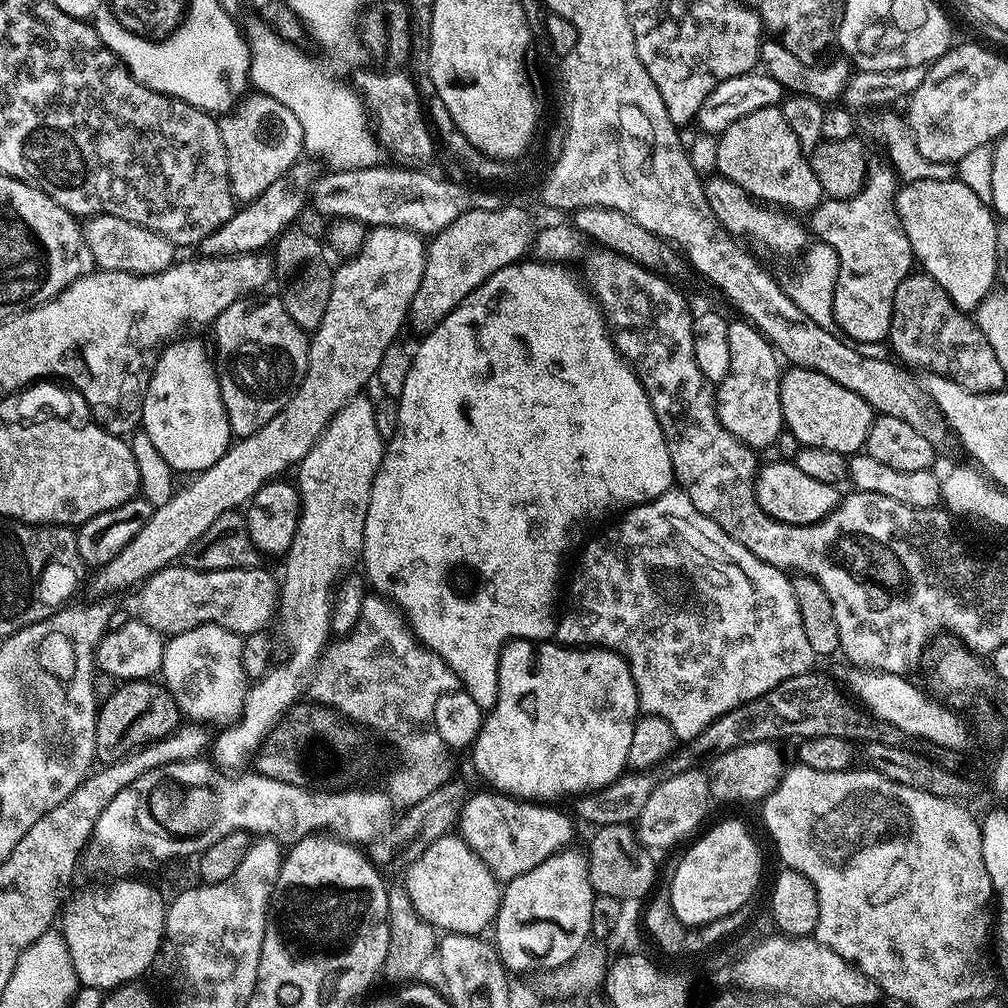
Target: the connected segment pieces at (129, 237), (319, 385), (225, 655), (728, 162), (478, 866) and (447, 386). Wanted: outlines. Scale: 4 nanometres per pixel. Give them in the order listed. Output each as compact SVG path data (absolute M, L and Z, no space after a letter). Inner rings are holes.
M103 214L89 216L83 221L82 231L86 246L90 246L93 265L106 272L149 276L173 267L174 261L177 259L177 245L170 243L165 236L154 230L146 230L134 222L126 222L122 218Z
M372 228L365 235L355 255L345 259L344 265L333 271L333 289L330 291L326 312L308 341L308 369L304 381L300 383L290 402L286 402L286 406L282 406L282 410L274 414L274 418L270 418L270 422L266 422L262 430L237 439L222 454L222 458L218 458L218 462L211 464L205 472L193 479L196 480L193 484L176 490L164 506L152 509L150 522L146 522L146 526L142 526L142 530L138 530L138 534L130 538L124 549L93 575L96 577L92 580L92 588L100 595L97 597L104 598L107 592L120 592L123 588L135 589L158 570L175 565L183 557L184 551L202 534L206 534L206 530L210 530L210 522L214 522L218 514L226 514L247 505L263 484L277 479L287 468L295 469L299 465L300 459L312 449L314 442L318 442L334 414L338 414L338 410L342 410L342 406L350 402L350 398L361 395L367 389L364 387L367 386L368 379L379 370L400 327L405 327L408 307L414 294L418 294L418 286L422 282L425 251L425 237L409 228Z
M203 624L173 636L165 643L160 672L169 694L189 721L227 726L239 720L250 677L244 669L244 640L238 634L217 624Z
M779 107L754 110L754 114L738 118L738 122L734 122L727 130L719 133L716 145L718 146L716 172L730 182L742 186L742 190L746 190L757 202L763 202L768 206L779 206L784 210L794 208L806 214L825 199L822 186L818 186L818 178L814 178L814 170L808 165L808 156L798 146L798 138L794 138L794 130L790 130L786 118L782 118Z
M459 835L437 838L403 873L402 883L424 921L444 934L480 936L493 927L500 909L501 881Z
M517 262L506 266L500 272L486 278L482 286L474 289L465 300L457 306L450 314L446 314L443 322L430 333L423 337L420 344L420 352L412 356L412 369L404 376L404 393L398 396L398 430L392 435L392 439L387 441L384 457L378 466L378 474L374 478L374 486L370 490L370 506L366 510L366 526L364 527L364 550L362 553L362 572L365 577L381 592L384 596L389 596L391 603L399 608L407 627L413 636L420 641L424 647L438 654L450 670L460 680L460 687L463 691L478 702L481 710L490 710L496 705L498 698L498 666L500 665L500 653L509 640L530 640L533 642L548 642L556 635L556 625L558 623L558 608L556 612L556 583L560 580L560 563L564 560L564 551L571 546L576 540L576 531L580 528L580 520L600 520L604 512L616 512L620 514L629 506L645 504L650 502L653 496L666 494L670 487L670 461L668 459L668 447L660 434L658 418L653 416L652 407L644 394L644 388L641 384L636 383L636 376L632 373L628 363L620 359L620 353L614 350L611 335L606 334L606 321L603 313L598 311L598 306L593 300L585 287L582 287L579 279L572 280L572 276L561 268L558 264L541 264L539 262ZM455 568L469 568L470 571L476 572L476 589L467 596L464 592L459 592L452 585L452 571Z

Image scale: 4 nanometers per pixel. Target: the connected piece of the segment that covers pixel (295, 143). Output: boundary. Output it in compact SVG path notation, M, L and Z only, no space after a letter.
M248 94L236 107L218 120L222 146L226 146L226 166L237 201L258 198L266 186L278 182L301 159L304 152L304 131L294 114L282 102L263 94Z

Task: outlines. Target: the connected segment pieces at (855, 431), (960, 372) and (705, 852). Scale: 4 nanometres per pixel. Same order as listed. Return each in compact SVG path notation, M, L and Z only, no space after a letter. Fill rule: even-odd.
M792 366L781 375L780 405L784 415L785 429L792 432L794 438L798 438L801 446L834 450L845 458L864 448L864 443L870 434L870 426L874 419L872 407L862 398L858 398L858 394L854 394L854 390L846 390L846 386L838 386L838 382L834 382L834 378L826 378L826 374L818 374L809 368Z
M909 274L903 282L898 286L898 290L894 294L894 306L892 307L892 321L890 322L890 330L886 337L887 343L890 345L891 351L894 353L895 359L899 363L907 366L909 369L917 370L921 368L922 371L928 372L932 376L945 376L947 380L953 380L958 386L962 386L971 392L1002 392L1005 391L1006 373L1002 370L1002 366L998 366L998 358L994 358L994 350L990 350L990 342L986 342L986 338L982 334L982 330L975 322L975 319L965 309L952 301L950 294L946 294L946 290L942 286L938 286L938 282L934 282L934 278L927 274Z
M724 820L721 824L714 825L701 840L694 841L692 846L685 850L684 858L677 862L676 869L672 872L672 881L668 884L666 895L668 906L673 907L674 914L677 915L678 925L701 926L747 905L759 884L760 848L756 845L755 838L748 833L748 828L742 821Z

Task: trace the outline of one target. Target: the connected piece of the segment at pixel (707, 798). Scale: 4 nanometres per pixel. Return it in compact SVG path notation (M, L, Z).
M690 768L672 775L655 785L648 797L641 816L636 821L637 836L640 844L651 852L672 847L682 837L696 829L703 820L708 804L711 803L711 781L704 769Z

